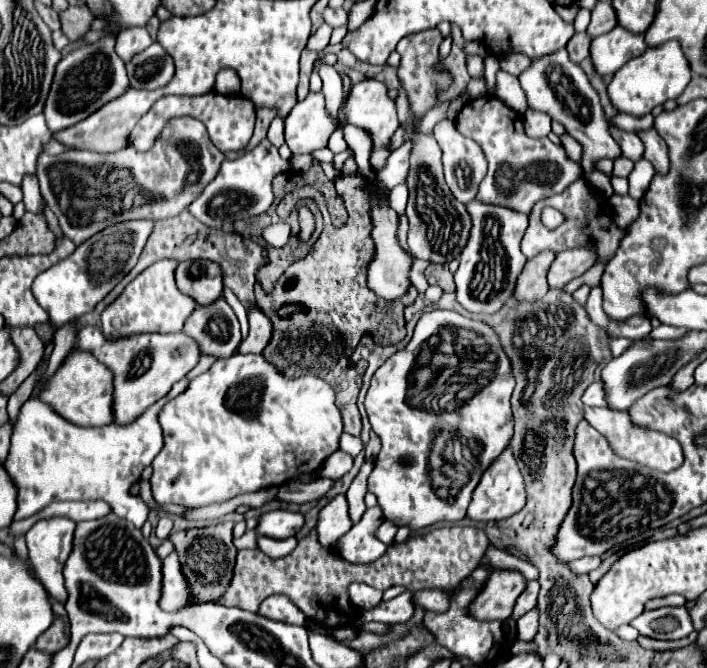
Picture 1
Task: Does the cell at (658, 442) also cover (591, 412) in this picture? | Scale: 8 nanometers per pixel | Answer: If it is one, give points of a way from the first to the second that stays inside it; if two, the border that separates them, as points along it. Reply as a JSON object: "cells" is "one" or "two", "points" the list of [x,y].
{"cells":"one","points":[[633,445]]}

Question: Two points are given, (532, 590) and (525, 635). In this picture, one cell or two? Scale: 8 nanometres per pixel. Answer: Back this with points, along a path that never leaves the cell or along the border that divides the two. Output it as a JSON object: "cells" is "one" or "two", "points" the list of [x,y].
{"cells":"two","points":[[517,620],[520,617],[523,617],[526,613],[528,613],[528,611],[531,611],[533,608],[536,608]]}

